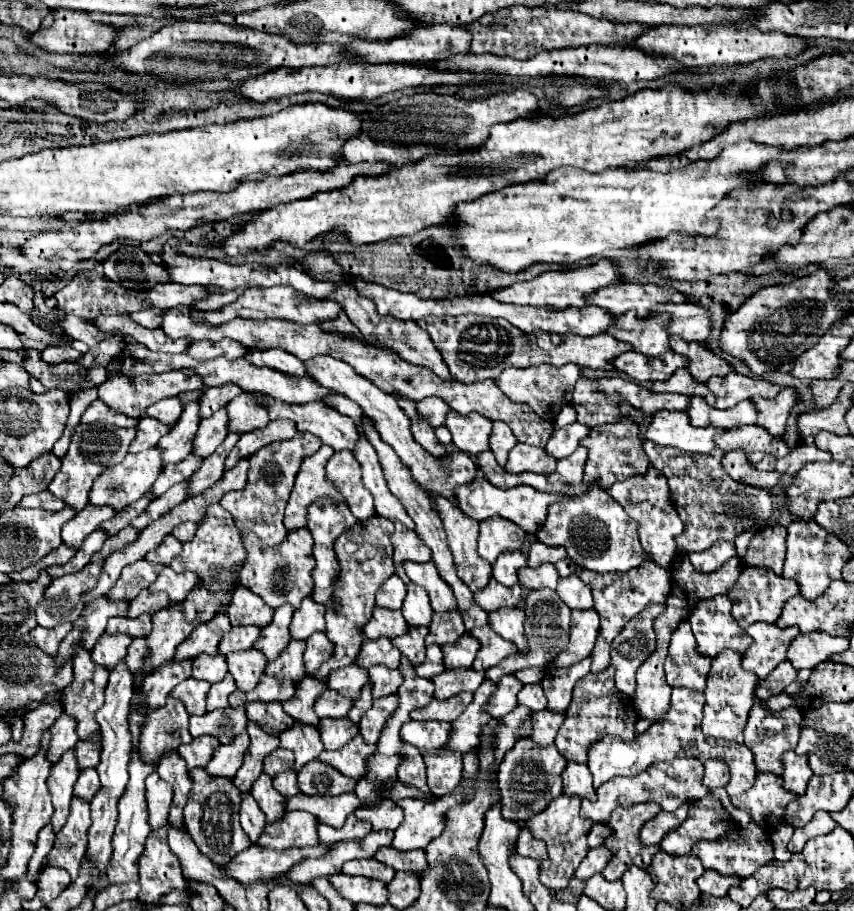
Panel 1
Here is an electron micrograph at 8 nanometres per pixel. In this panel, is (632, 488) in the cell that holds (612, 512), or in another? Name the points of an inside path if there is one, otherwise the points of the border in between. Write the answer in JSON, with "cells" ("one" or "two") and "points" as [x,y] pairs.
{"cells":"two","points":[[607,491],[618,504],[624,507],[628,516],[636,520],[639,539],[642,548],[647,552],[648,556]]}

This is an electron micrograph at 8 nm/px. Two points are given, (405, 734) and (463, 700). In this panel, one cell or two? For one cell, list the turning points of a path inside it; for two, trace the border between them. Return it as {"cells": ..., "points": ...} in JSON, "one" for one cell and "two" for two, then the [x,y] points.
{"cells":"two","points":[[411,719],[420,722],[437,720],[451,723]]}

